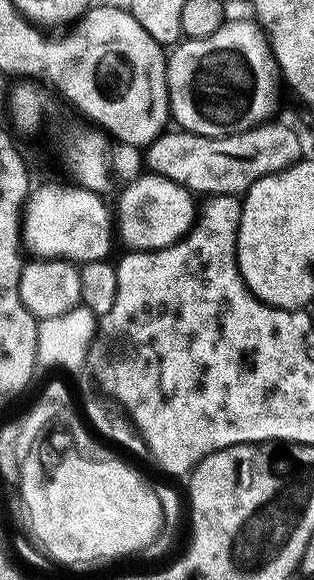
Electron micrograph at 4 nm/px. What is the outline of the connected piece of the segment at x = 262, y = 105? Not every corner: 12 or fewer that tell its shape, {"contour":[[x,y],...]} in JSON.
{"contour":[[259,23],[171,48],[168,105],[192,135],[236,135],[276,107]]}

